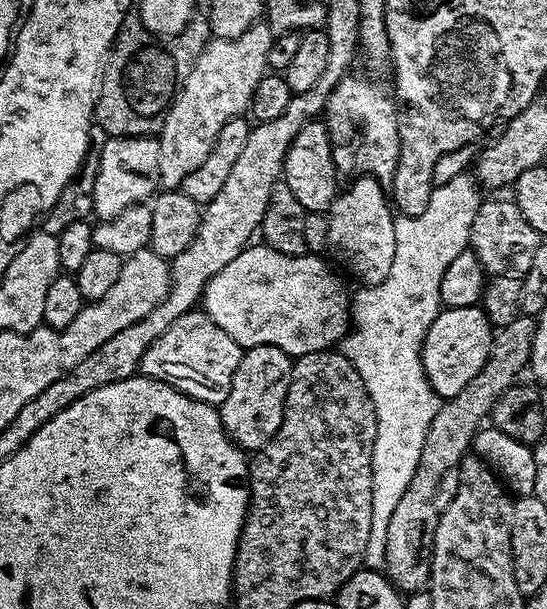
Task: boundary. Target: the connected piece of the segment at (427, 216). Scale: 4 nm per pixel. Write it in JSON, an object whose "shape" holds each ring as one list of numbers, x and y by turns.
{"shape":[[471,176,456,177,450,183,433,188,430,204,426,206,426,211,422,211,422,215,397,216,393,223,397,246,390,273,377,285,361,288,361,293,357,297,355,294,350,301,350,328,338,349,346,355,346,359,352,361,358,375,362,375,362,383,366,383,366,391,376,412,376,438,372,452,372,522,370,540,366,542,364,556,364,565,370,569,379,570,384,564,386,527,390,527,390,515,394,515,398,499,402,499,406,487,410,487,414,467,418,467,418,459,422,455,426,431,430,431,430,423,434,423,434,415,438,415,442,404,442,399,426,379,420,352,424,346,426,331,430,331,430,323,434,323,442,308,442,274,462,250,469,248,470,227,474,223,474,215,478,215,482,200,482,193,479,192,481,190]]}

